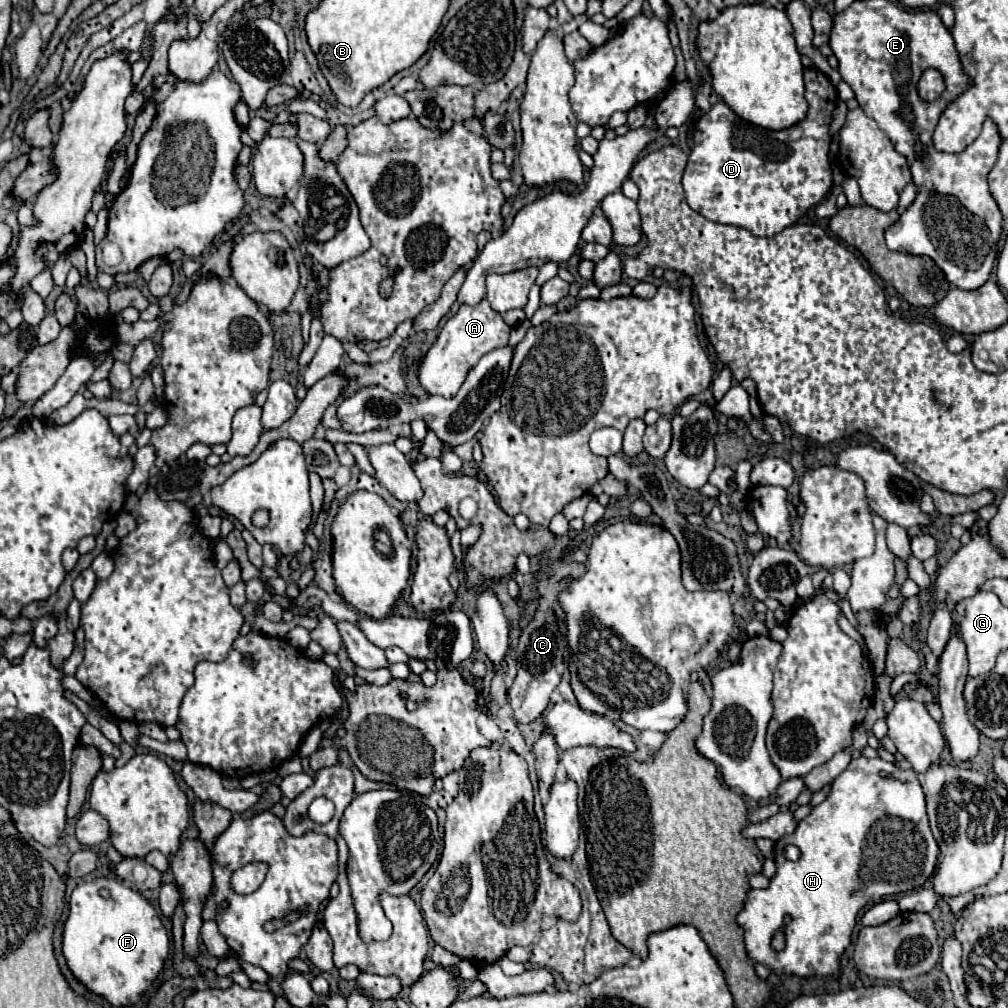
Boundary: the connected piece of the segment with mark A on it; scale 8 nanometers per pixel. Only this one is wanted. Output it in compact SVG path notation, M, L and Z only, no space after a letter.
M483 299L475 307L461 305L459 311L447 319L439 337L435 339L435 343L429 347L429 351L417 365L417 377L419 377L421 387L429 395L441 395L445 399L455 397L467 373L471 371L471 367L475 367L475 363L485 353L505 347L509 341L509 333L511 333L511 327L503 321L503 317L497 311L491 309L487 299Z

